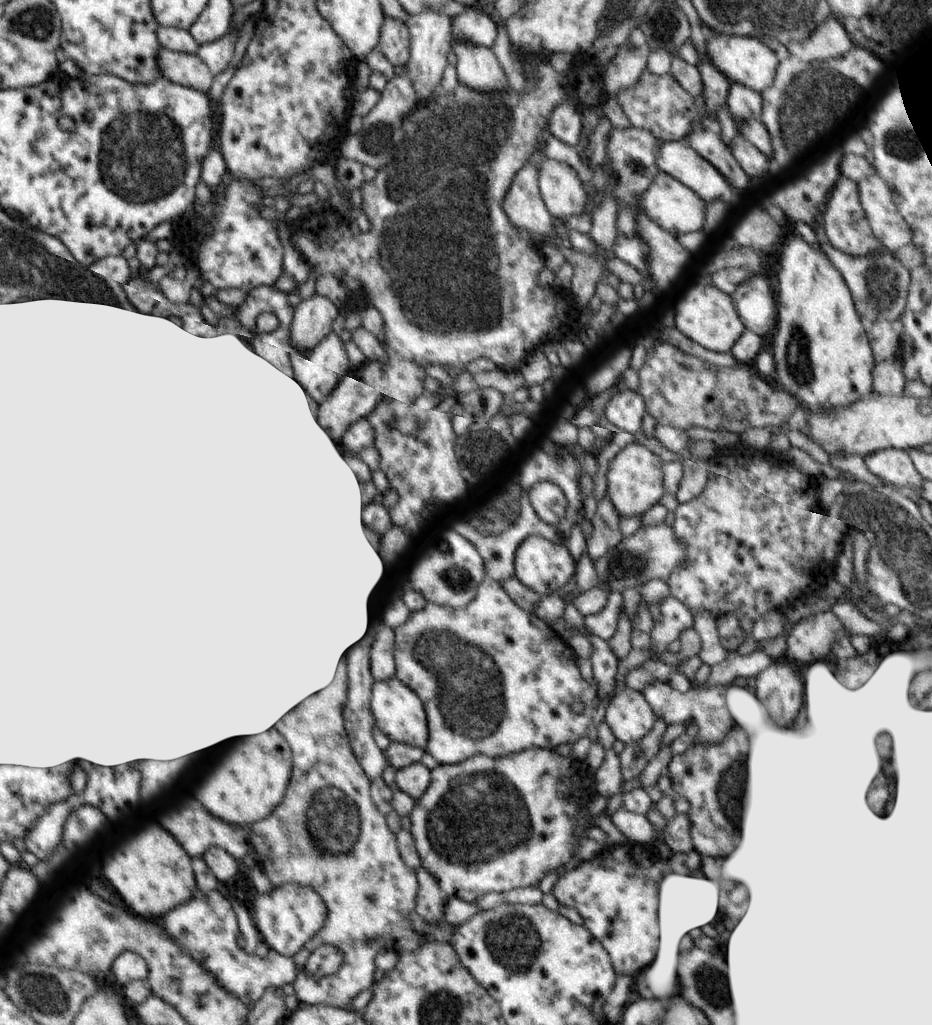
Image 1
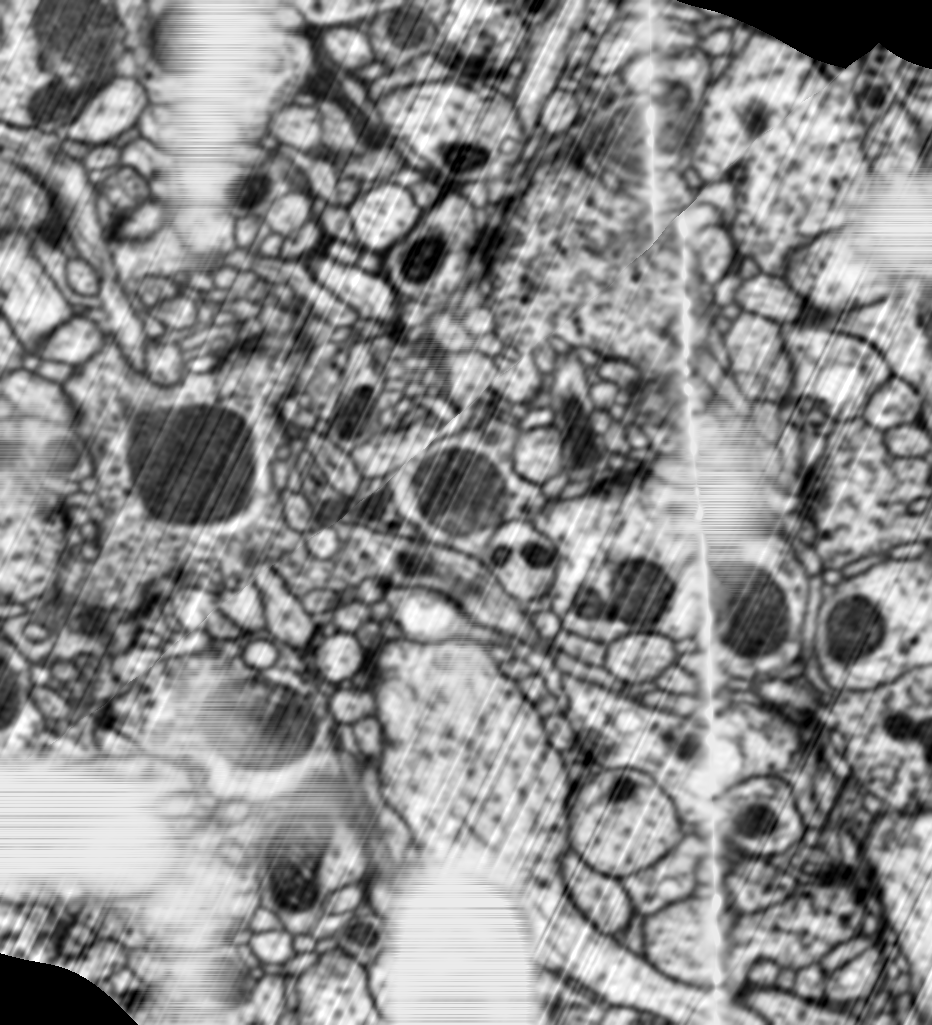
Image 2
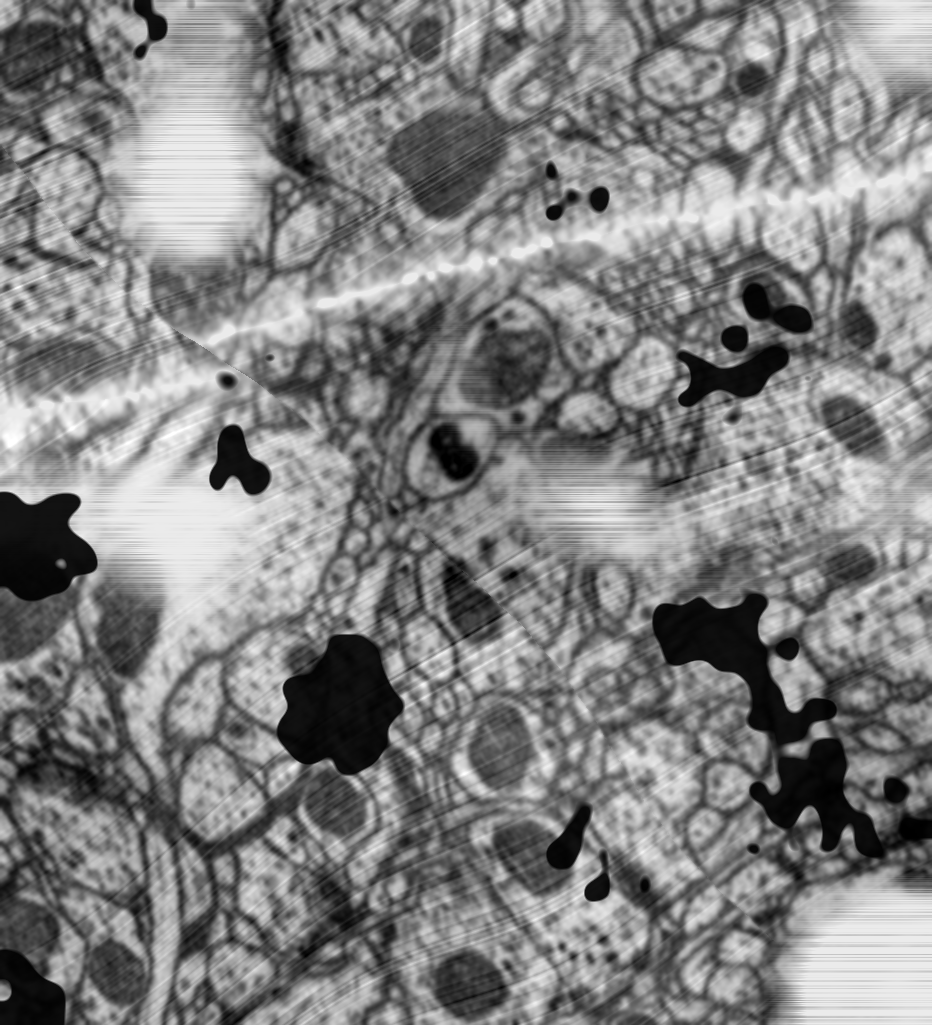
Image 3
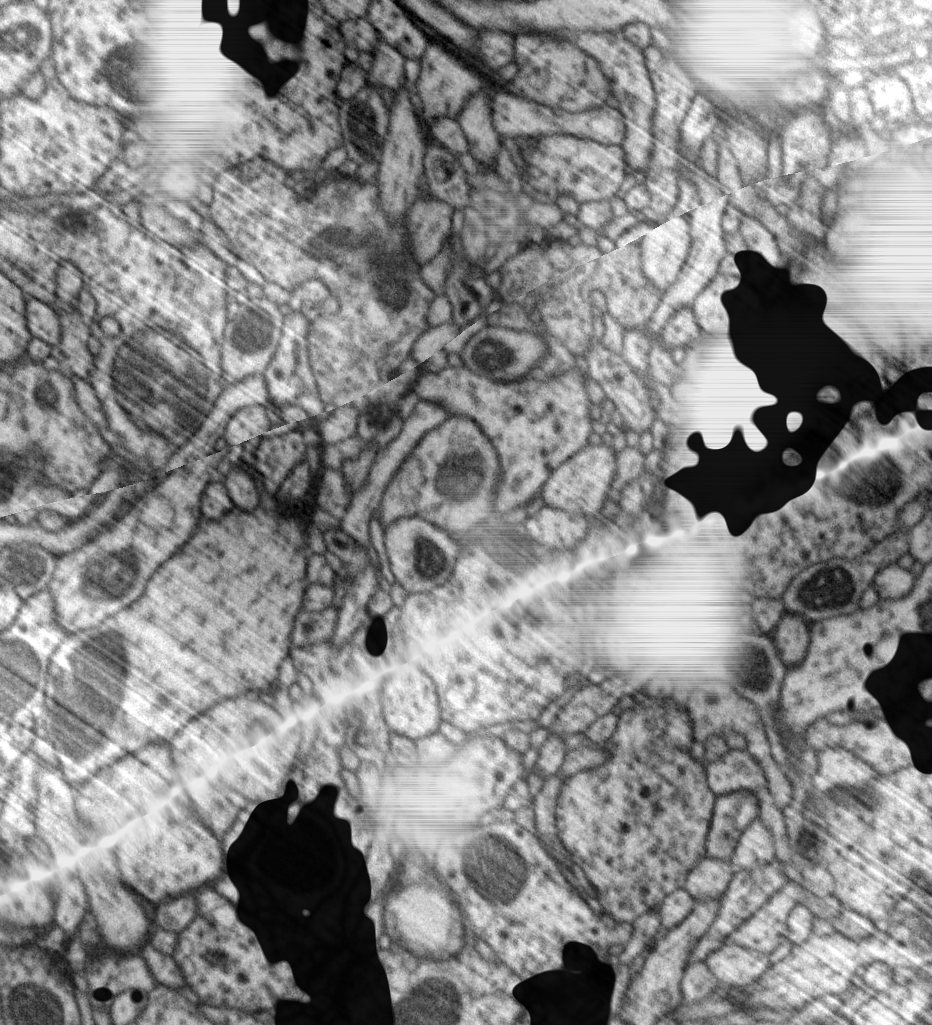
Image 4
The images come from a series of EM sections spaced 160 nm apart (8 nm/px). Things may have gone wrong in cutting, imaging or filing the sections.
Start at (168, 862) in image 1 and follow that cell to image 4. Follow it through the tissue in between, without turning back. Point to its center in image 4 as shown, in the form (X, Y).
(166, 852)

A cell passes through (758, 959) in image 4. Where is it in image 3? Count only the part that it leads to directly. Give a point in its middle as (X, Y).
(731, 947)

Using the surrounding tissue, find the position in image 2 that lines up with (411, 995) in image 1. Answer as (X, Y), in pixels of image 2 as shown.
(874, 743)

